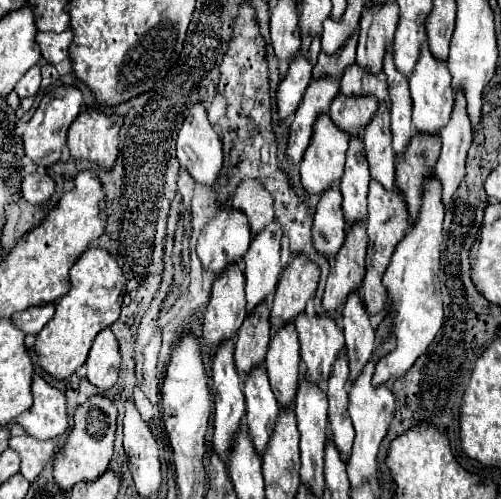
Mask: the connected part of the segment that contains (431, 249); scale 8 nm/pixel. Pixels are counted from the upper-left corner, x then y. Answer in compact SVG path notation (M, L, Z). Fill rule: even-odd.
M435 178L425 182L423 206L417 222L405 234L405 240L399 242L395 254L391 256L391 264L383 276L383 286L387 288L387 316L377 328L381 338L379 344L395 338L395 350L381 356L375 364L373 386L379 388L391 380L403 378L411 364L429 348L435 340L437 332L443 326L443 296L441 296L441 280L439 280L439 254L443 244L441 234L443 224L443 204L441 204L441 188Z

